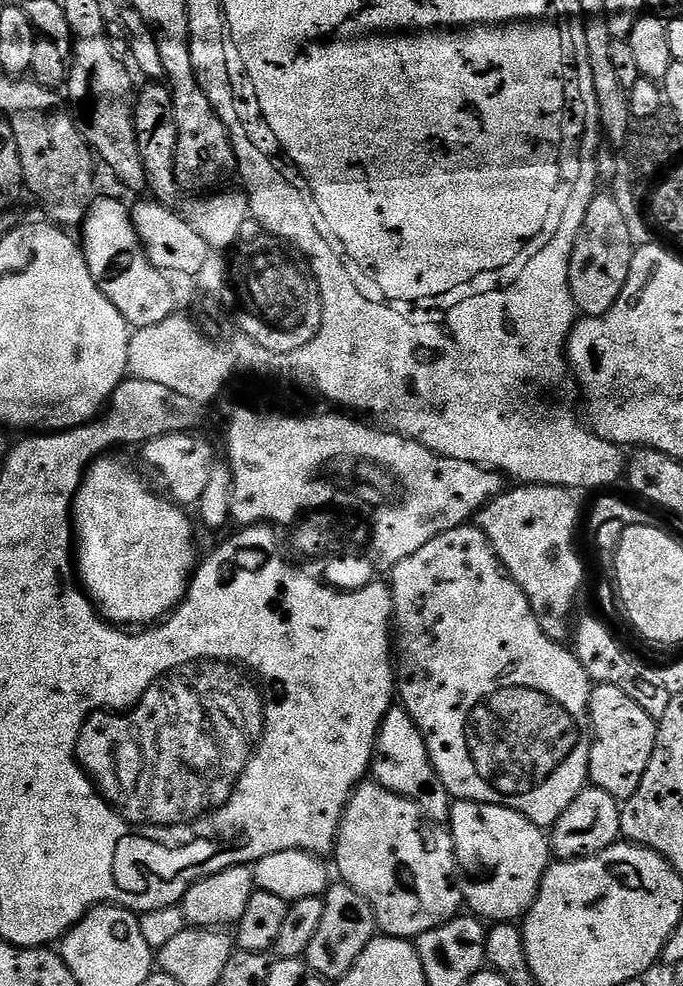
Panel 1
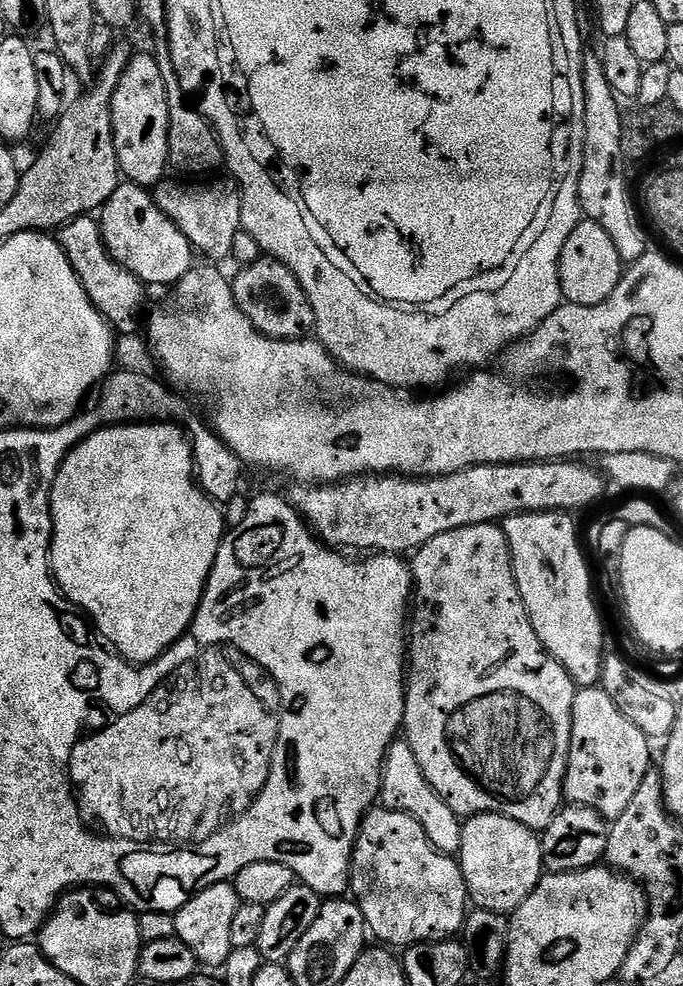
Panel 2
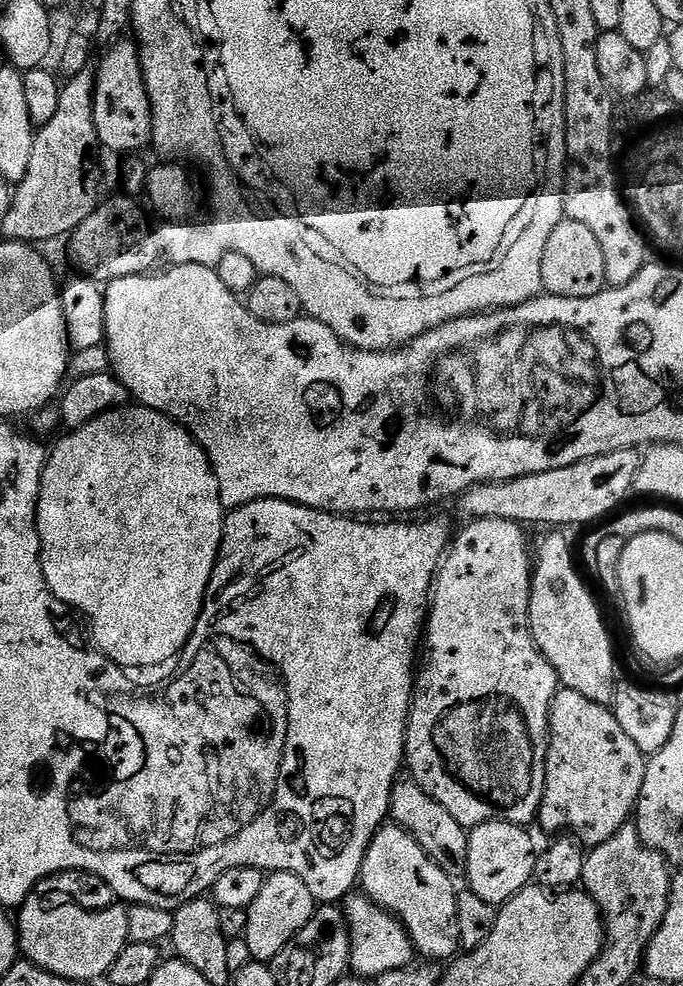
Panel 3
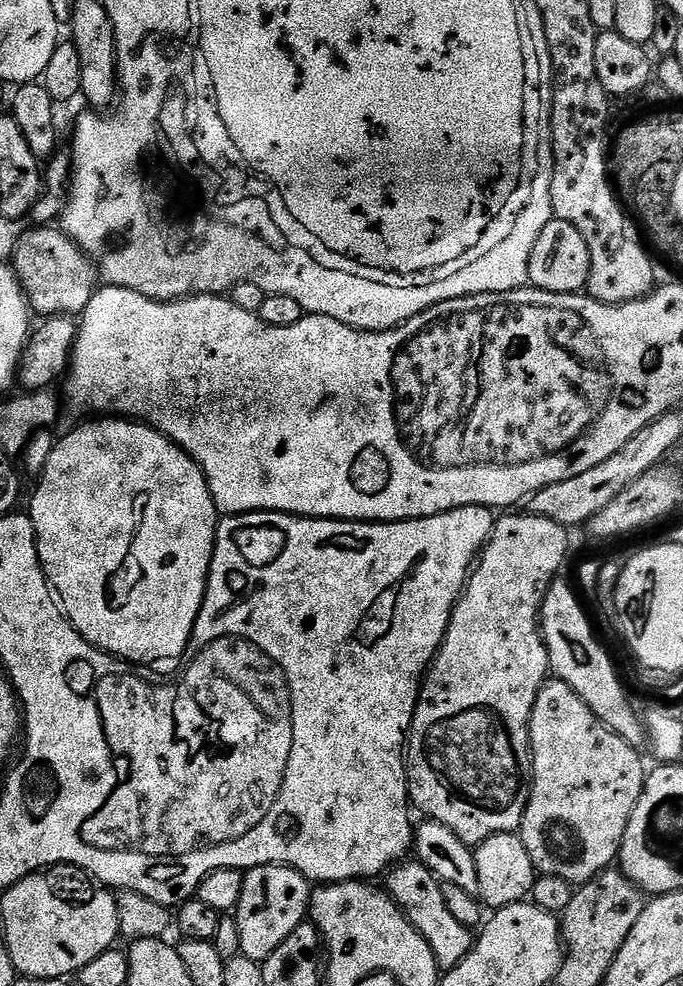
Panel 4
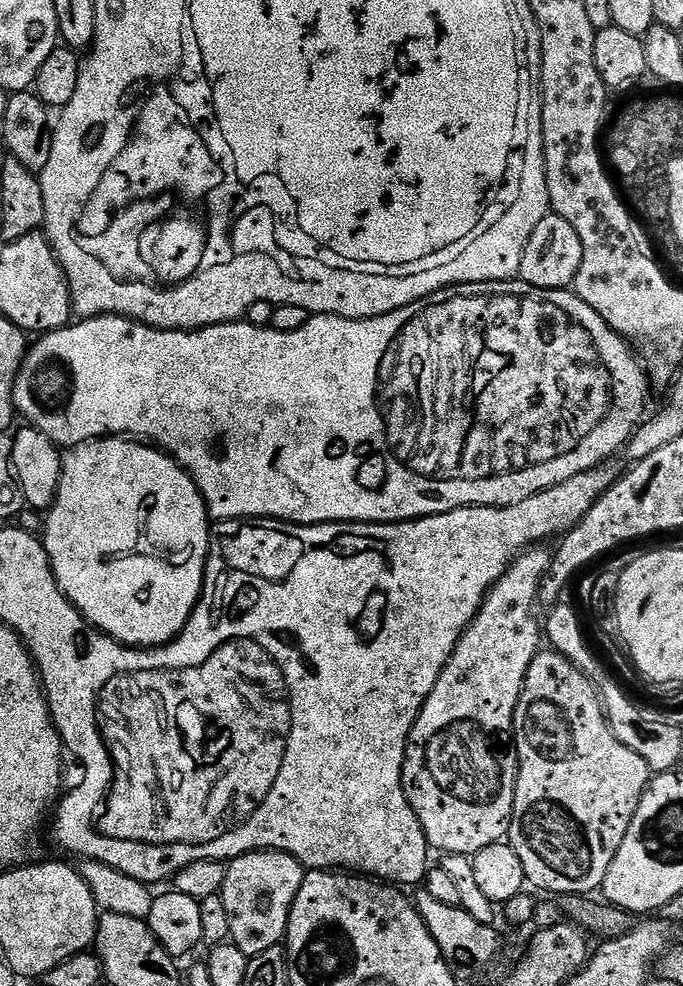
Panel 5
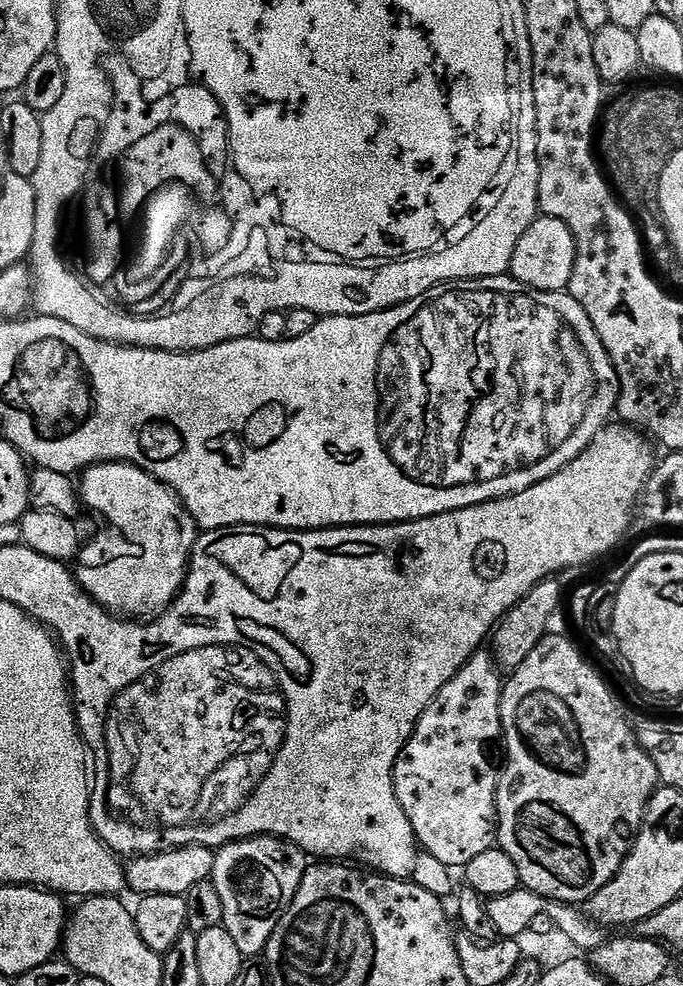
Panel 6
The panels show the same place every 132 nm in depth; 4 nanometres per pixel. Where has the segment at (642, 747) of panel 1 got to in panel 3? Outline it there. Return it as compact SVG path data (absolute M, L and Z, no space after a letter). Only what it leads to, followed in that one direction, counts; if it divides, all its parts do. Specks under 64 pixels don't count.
M561 687L559 691L557 691L554 702L550 706L550 718L548 719L548 757L546 758L546 786L544 787L544 797L540 803L538 824L541 824L548 832L556 832L552 834L571 834L575 839L580 841L585 849L591 850L597 848L602 842L614 838L614 834L618 834L618 830L622 825L629 823L629 821L633 819L636 811L636 803L640 801L640 791L642 790L642 782L646 778L647 769L646 757L640 753L638 746L634 746L634 741L626 735L626 730L622 730L622 726L618 726L616 713L608 704L599 704L590 698L586 698L586 694L578 694L578 690L570 690L569 688Z

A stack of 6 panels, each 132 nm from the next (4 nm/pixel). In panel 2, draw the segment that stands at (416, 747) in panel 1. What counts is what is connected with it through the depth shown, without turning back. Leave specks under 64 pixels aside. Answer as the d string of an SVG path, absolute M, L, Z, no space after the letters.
M403 738L393 740L386 750L384 769L380 775L378 800L383 807L402 814L410 814L410 818L414 818L414 822L418 822L418 826L426 830L426 838L430 838L432 845L442 854L455 857L459 853L464 829L462 817L454 814L454 810L446 806L438 790L434 790L434 786L426 782L426 774L422 774L422 766L418 766L418 758L414 758L414 750L410 750L407 740Z

